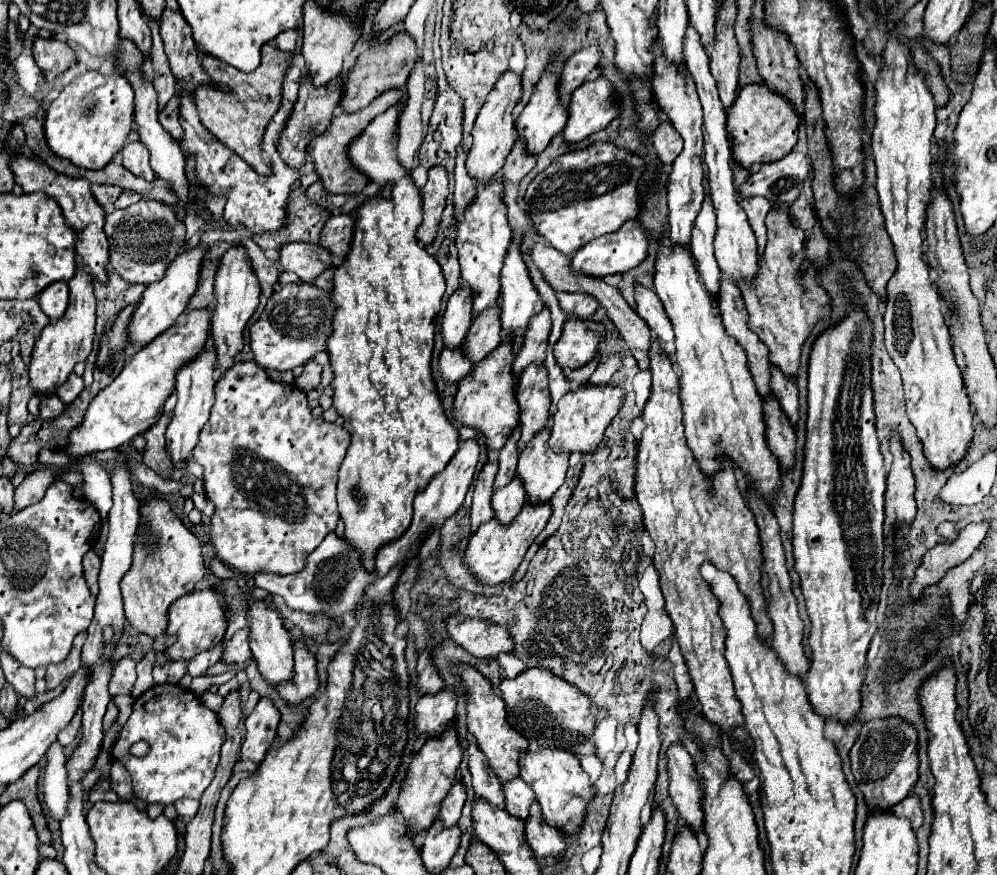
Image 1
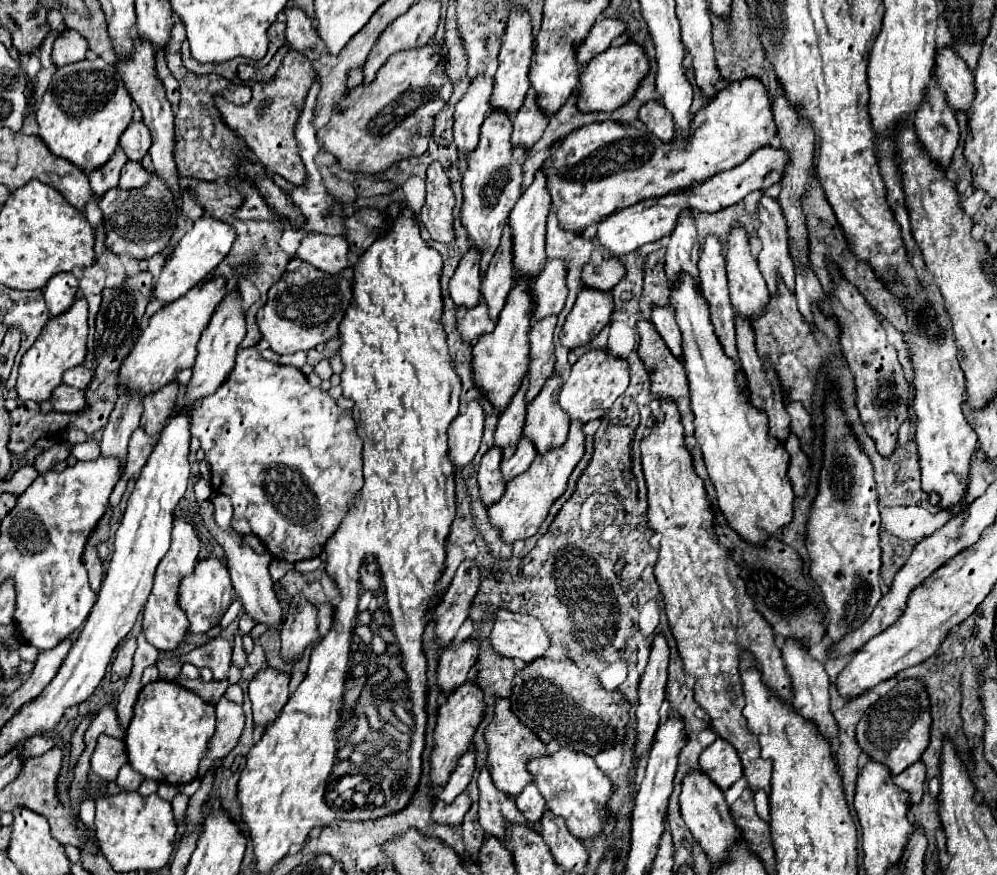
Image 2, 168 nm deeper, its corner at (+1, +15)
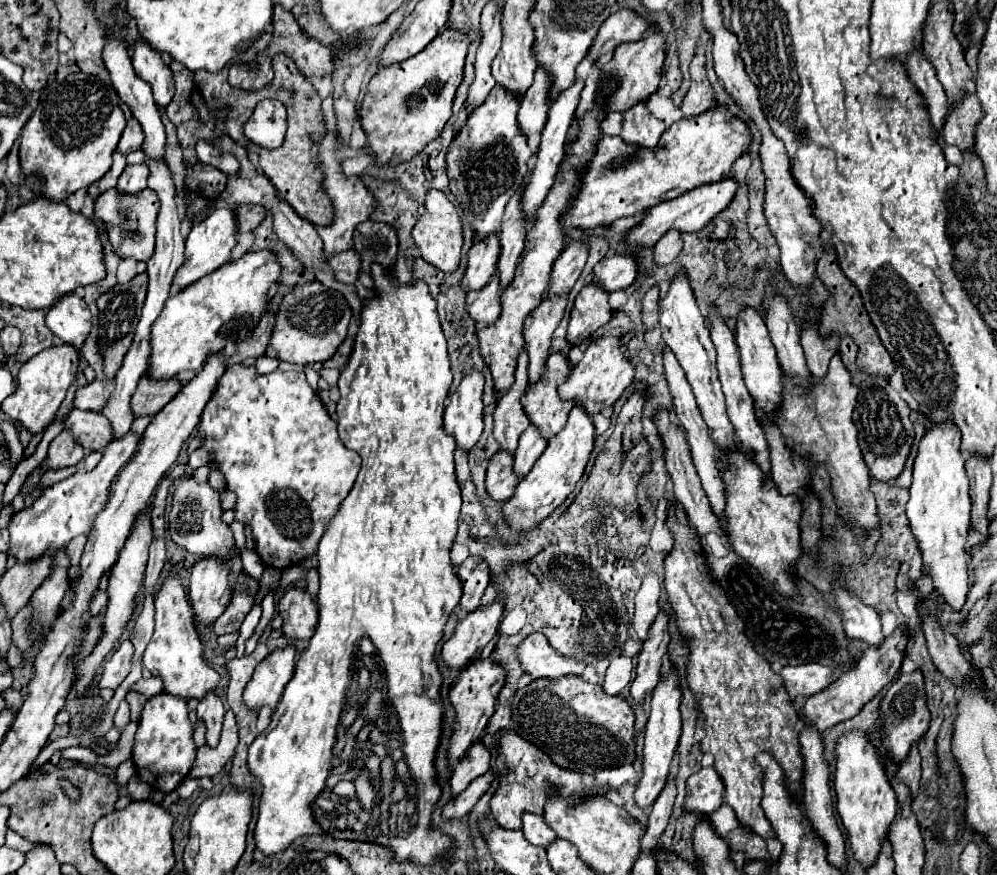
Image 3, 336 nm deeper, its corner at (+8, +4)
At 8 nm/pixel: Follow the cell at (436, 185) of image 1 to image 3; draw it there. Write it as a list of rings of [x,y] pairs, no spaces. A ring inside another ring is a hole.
[[[429,190],[425,196],[425,214],[419,218],[419,222],[413,228],[413,240],[421,250],[423,260],[429,264],[441,268],[443,272],[451,272],[459,264],[459,252],[463,246],[463,236],[461,236],[461,220],[459,212],[453,206],[453,202],[447,200],[443,192]]]

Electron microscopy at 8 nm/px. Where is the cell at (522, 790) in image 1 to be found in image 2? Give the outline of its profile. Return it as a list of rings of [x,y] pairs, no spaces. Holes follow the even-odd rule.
[[[530,783],[518,797],[516,797],[516,807],[528,817],[528,821],[540,821],[544,811],[546,811],[546,801],[536,789],[534,783]]]

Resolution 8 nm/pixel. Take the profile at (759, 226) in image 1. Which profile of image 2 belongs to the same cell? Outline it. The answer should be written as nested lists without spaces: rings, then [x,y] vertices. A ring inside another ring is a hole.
[[[768,195],[760,201],[760,227],[758,237],[762,241],[762,251],[758,255],[758,267],[766,279],[770,295],[776,295],[778,289],[778,275],[782,277],[784,285],[794,291],[794,261],[790,255],[788,245],[788,225],[782,215],[778,201],[770,199]]]

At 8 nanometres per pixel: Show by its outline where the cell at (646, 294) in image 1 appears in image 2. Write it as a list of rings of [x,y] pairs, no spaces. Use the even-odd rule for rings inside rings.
[[[656,307],[652,311],[652,323],[654,323],[656,331],[660,333],[660,337],[664,339],[664,343],[668,345],[670,353],[678,361],[682,361],[682,335],[680,335],[680,329],[678,329],[672,309],[670,307]]]

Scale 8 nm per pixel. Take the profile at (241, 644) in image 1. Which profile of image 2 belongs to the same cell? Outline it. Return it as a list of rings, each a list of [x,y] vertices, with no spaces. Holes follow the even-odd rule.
[[[218,637],[208,641],[204,647],[198,647],[186,655],[180,655],[182,663],[194,663],[196,667],[208,667],[214,675],[214,681],[224,681],[228,677],[232,657],[232,643]]]

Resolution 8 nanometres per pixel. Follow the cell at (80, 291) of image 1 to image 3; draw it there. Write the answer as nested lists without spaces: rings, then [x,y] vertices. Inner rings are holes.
[[[73,344],[45,348],[45,352],[39,352],[37,356],[33,356],[33,360],[27,360],[21,366],[17,374],[17,390],[11,396],[7,396],[1,410],[7,416],[19,420],[33,434],[41,432],[49,422],[55,420],[59,406],[65,400],[67,390],[75,380],[77,368],[79,368],[79,352],[77,348],[73,348]]]

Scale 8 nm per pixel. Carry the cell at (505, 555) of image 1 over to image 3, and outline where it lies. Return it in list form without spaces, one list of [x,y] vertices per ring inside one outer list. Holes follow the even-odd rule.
[[[573,408],[569,412],[565,428],[557,436],[553,436],[553,440],[547,442],[545,452],[539,456],[531,472],[517,484],[515,494],[503,504],[505,522],[513,530],[523,534],[537,528],[559,504],[565,502],[565,498],[573,492],[575,484],[583,476],[589,454],[593,450],[593,440],[595,440],[595,426],[591,418],[583,412],[583,408]]]

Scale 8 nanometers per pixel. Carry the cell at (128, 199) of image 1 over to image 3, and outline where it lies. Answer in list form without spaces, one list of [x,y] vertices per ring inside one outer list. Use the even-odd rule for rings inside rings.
[[[135,164],[135,166],[125,166],[123,174],[119,176],[117,190],[125,194],[141,192],[141,188],[147,188],[147,178],[149,178],[149,168],[147,164]]]

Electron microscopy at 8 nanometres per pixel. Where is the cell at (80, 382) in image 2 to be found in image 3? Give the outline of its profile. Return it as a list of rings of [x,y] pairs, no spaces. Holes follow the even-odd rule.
[[[93,380],[87,386],[77,388],[75,406],[81,410],[101,410],[109,400],[109,392],[111,392],[109,384],[101,380]]]

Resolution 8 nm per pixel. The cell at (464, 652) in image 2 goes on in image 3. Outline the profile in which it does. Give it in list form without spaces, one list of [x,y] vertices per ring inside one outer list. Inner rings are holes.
[[[497,598],[491,606],[479,608],[471,612],[465,620],[461,620],[453,632],[453,636],[443,644],[441,658],[451,670],[463,670],[481,654],[481,648],[495,638],[499,622],[503,614],[501,598]]]

